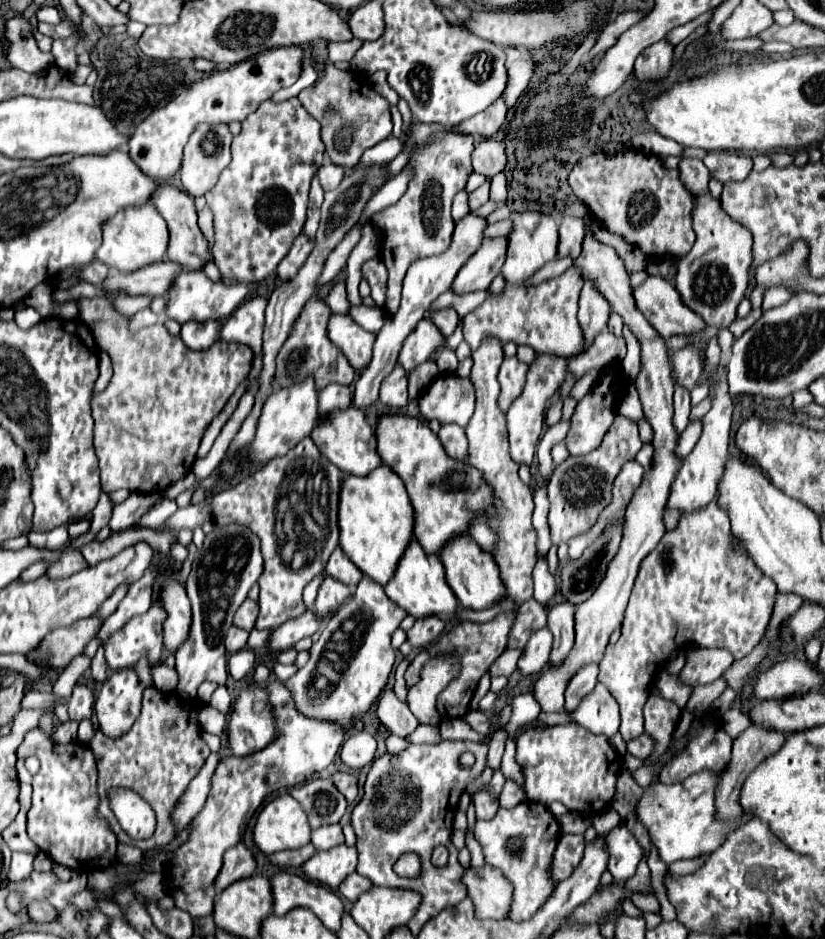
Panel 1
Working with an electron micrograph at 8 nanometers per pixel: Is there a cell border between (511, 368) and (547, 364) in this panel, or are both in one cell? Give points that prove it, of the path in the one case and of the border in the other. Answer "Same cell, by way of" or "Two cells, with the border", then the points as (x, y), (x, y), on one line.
Two cells, with the border (505, 412), (508, 412), (514, 399), (522, 393), (522, 389), (526, 384), (529, 366)

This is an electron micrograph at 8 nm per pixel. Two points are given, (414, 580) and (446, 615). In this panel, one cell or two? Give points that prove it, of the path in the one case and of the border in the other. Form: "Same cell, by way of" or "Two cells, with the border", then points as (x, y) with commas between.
Same cell, by way of (447, 611)

